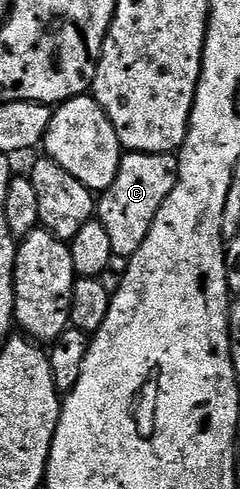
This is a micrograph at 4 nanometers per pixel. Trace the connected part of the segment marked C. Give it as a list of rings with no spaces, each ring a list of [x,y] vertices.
[[[129,153],[120,159],[114,183],[98,197],[98,219],[110,234],[113,253],[132,257],[147,239],[158,211],[166,203],[170,191],[180,181],[180,159],[176,153]]]

